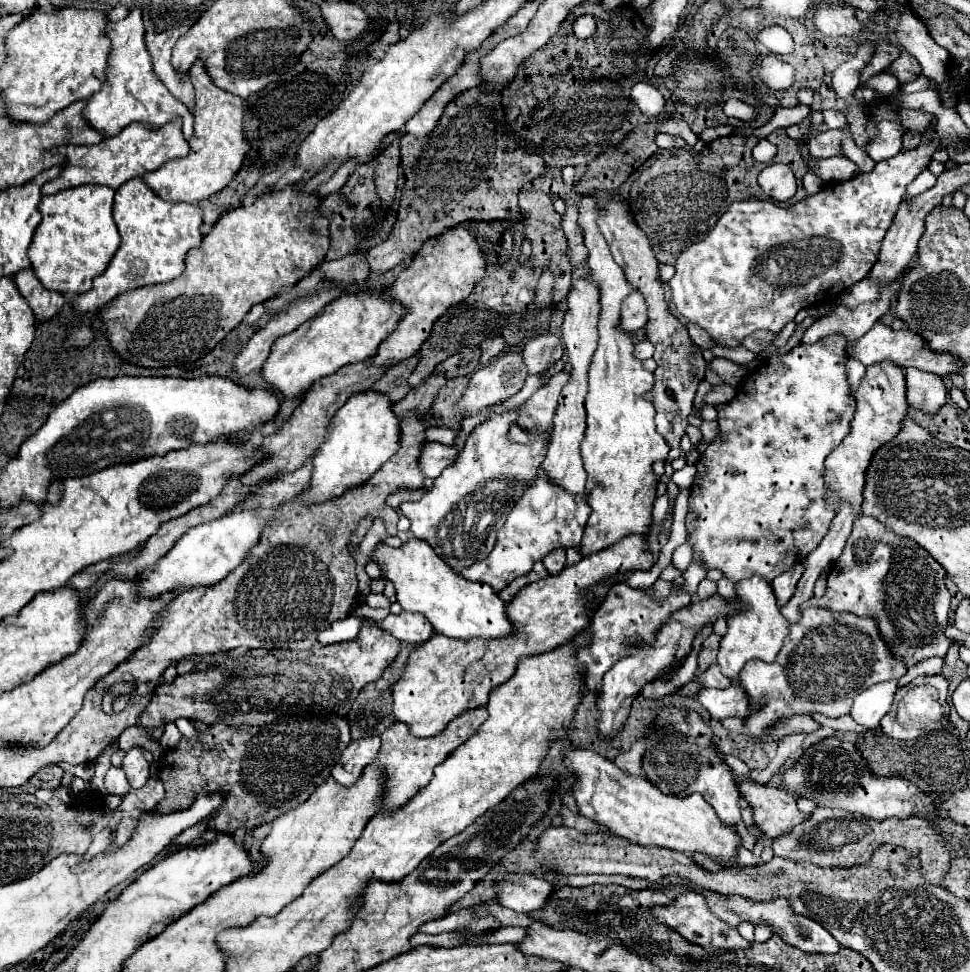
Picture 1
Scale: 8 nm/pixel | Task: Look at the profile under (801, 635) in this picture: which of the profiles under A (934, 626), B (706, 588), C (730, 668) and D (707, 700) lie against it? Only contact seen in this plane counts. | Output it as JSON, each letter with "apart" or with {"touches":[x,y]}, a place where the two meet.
{"A":{"touches":[862,617]},"B":"apart","C":{"touches":[765,660]},"D":{"touches":[747,699]}}

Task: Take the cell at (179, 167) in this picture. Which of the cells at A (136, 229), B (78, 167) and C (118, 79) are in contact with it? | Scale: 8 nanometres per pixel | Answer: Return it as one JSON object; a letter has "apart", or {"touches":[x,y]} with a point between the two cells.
{"A":{"touches":[164,198]},"B":{"touches":[169,160]},"C":{"touches":[193,126]}}

